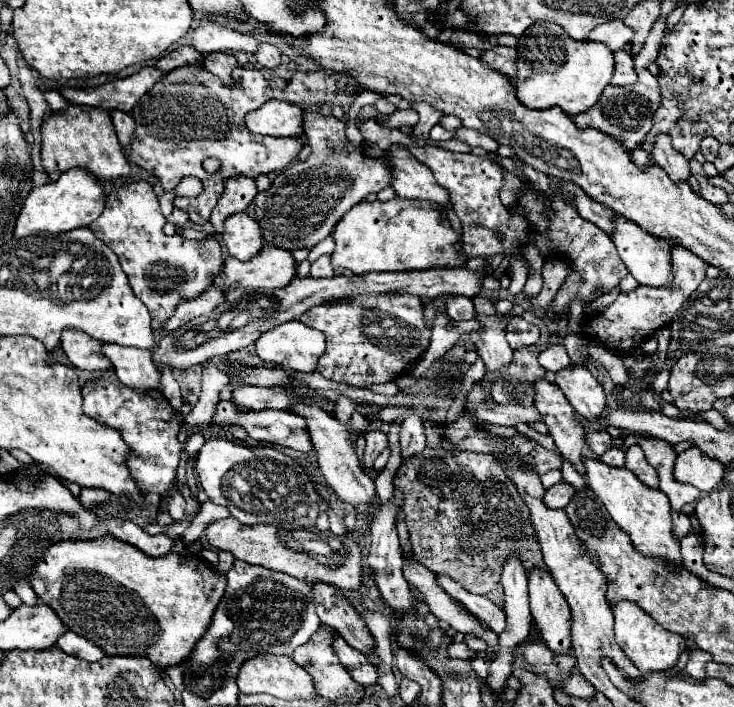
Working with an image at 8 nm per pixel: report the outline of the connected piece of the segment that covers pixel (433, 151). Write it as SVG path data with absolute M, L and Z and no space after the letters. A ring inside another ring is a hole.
M435 145L407 149L413 151L417 161L425 163L433 171L437 183L451 193L451 205L463 223L463 251L467 259L481 257L491 261L493 257L501 255L503 259L511 261L513 253L521 251L525 245L535 245L543 259L549 259L553 253L561 255L561 261L569 267L569 275L545 313L549 323L559 321L561 315L569 311L575 297L591 303L603 291L613 291L627 275L627 267L617 255L611 237L597 225L591 225L591 221L583 221L571 201L563 201L559 183L551 181L549 193L541 193L533 189L531 181L521 181L521 197L515 201L515 205L505 207L499 199L499 191L505 183L505 171L499 163L473 153L453 153ZM497 233L503 233L503 237L497 237Z

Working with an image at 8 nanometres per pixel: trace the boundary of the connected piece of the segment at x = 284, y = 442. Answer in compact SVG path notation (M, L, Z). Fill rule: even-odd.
M219 401L217 407L215 407L215 413L213 413L213 421L211 421L211 429L215 435L221 435L221 433L227 433L227 423L233 423L233 425L239 425L247 431L247 435L255 441L265 441L265 443L271 443L271 445L279 445L279 447L289 447L293 451L301 451L301 453L307 453L311 451L311 441L309 441L309 435L307 435L307 425L305 421L291 413L291 411L279 411L279 409L263 409L263 411L241 411L239 407L233 405L233 401Z

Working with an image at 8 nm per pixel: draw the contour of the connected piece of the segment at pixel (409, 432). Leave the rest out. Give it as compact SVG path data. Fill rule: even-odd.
M409 415L401 423L401 455L403 459L421 453L425 449L425 431L423 431L423 421L419 415Z

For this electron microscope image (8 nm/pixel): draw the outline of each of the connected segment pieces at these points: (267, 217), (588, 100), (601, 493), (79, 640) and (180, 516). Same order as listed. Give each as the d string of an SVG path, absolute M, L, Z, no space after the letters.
M303 109L303 131L309 141L311 155L307 157L307 161L297 161L289 169L281 171L273 179L271 187L263 193L257 193L255 201L251 203L253 219L259 223L263 241L267 245L275 245L275 247L281 247L287 251L311 249L319 241L323 241L327 235L331 235L333 227L355 203L363 201L369 193L379 193L381 189L389 187L389 183L391 183L389 153L383 151L383 155L379 155L379 157L369 157L363 147L355 147L353 143L349 143L345 129L347 129L347 121Z
M521 35L517 41L517 75L511 77L517 97L531 109L547 109L559 105L565 113L577 115L589 109L615 73L613 51L603 43L575 41L571 37L533 37Z
M589 457L583 459L583 465L589 489L603 501L613 521L631 537L637 551L649 557L667 559L671 563L675 561L675 565L677 563L683 565L679 553L679 541L673 539L671 535L673 523L671 523L671 505L667 495L659 489L643 485L627 467L609 467L601 459L589 459Z
M73 631L63 633L63 637L59 637L57 645L67 655L73 655L73 657L79 657L79 659L85 659L85 661L99 661L105 655L97 645L91 645L91 641L87 641L85 637L81 637Z
M173 491L169 493L171 495L171 501L169 501L169 515L175 519L175 521L185 521L187 515L185 515L185 499L179 491Z

